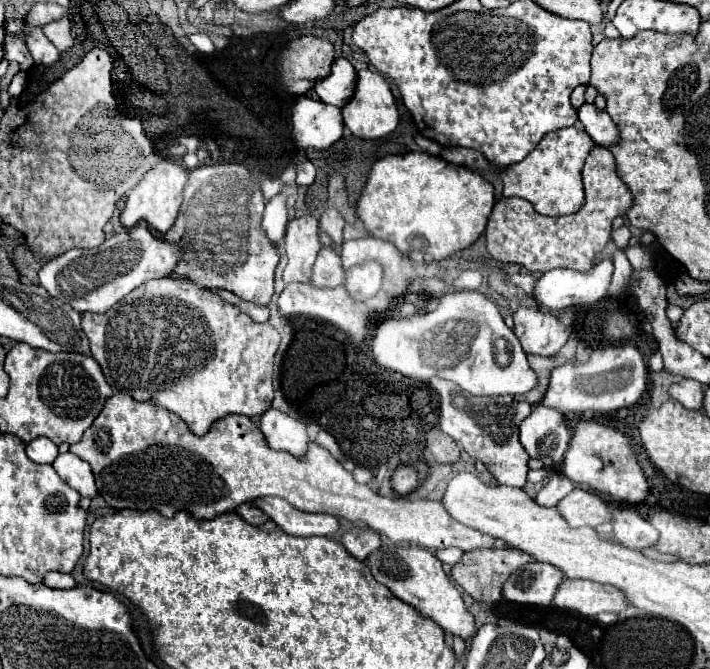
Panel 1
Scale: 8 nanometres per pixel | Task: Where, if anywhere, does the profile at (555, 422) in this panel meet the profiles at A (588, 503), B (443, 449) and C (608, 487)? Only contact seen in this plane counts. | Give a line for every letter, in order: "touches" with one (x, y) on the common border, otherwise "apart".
A: apart
B: apart
C: touches (567, 447)

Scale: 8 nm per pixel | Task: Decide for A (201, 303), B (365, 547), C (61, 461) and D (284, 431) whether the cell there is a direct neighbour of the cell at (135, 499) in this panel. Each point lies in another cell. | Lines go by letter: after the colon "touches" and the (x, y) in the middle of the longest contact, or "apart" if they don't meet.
A: touches (180, 416)
B: touches (370, 529)
C: touches (89, 466)
D: touches (279, 449)

